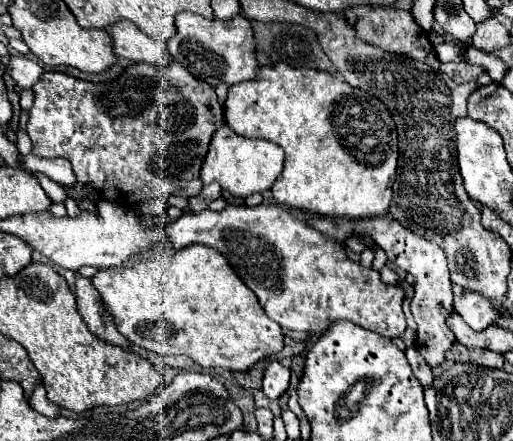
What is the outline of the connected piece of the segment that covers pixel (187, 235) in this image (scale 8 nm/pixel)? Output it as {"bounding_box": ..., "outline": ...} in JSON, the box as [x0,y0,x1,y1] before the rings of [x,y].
{"bounding_box":[166,203,406,339],"outline":[[[260,203],[256,207],[228,205],[220,213],[210,209],[196,215],[182,213],[178,221],[166,227],[166,233],[170,235],[172,243],[178,249],[192,243],[202,243],[222,251],[228,257],[232,269],[238,273],[238,277],[246,283],[246,287],[250,287],[256,293],[266,315],[284,329],[310,331],[320,335],[324,333],[326,325],[330,325],[336,319],[348,319],[352,323],[362,325],[364,329],[370,329],[390,339],[402,337],[406,329],[406,321],[402,313],[404,289],[400,285],[386,285],[376,269],[362,267],[360,263],[350,261],[340,243],[330,241],[322,233],[308,227],[302,217],[284,211],[276,203]]]}

